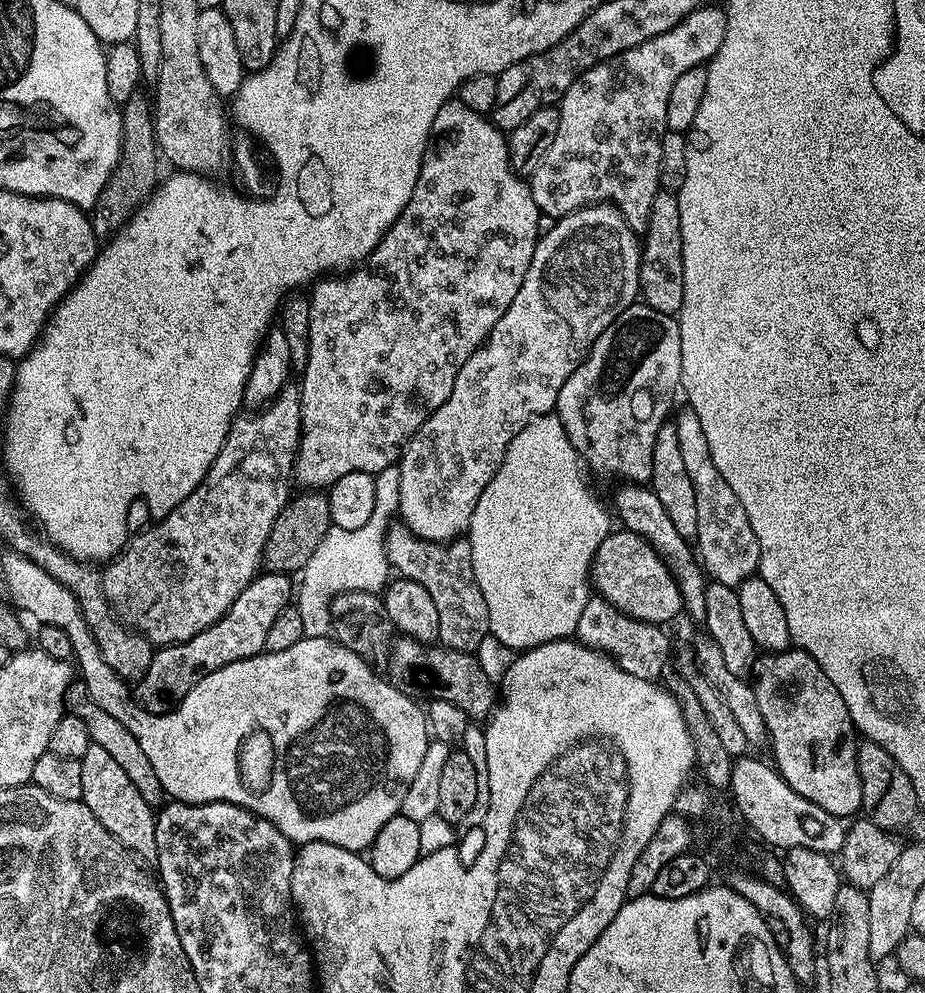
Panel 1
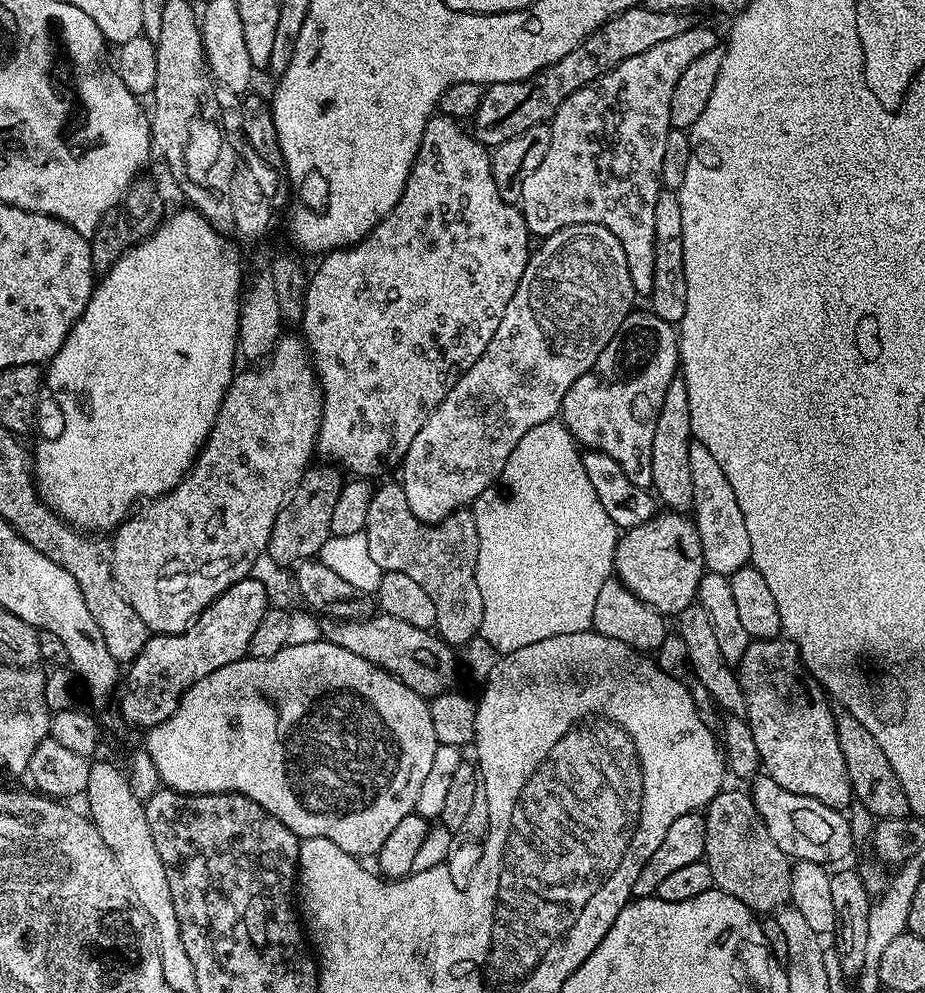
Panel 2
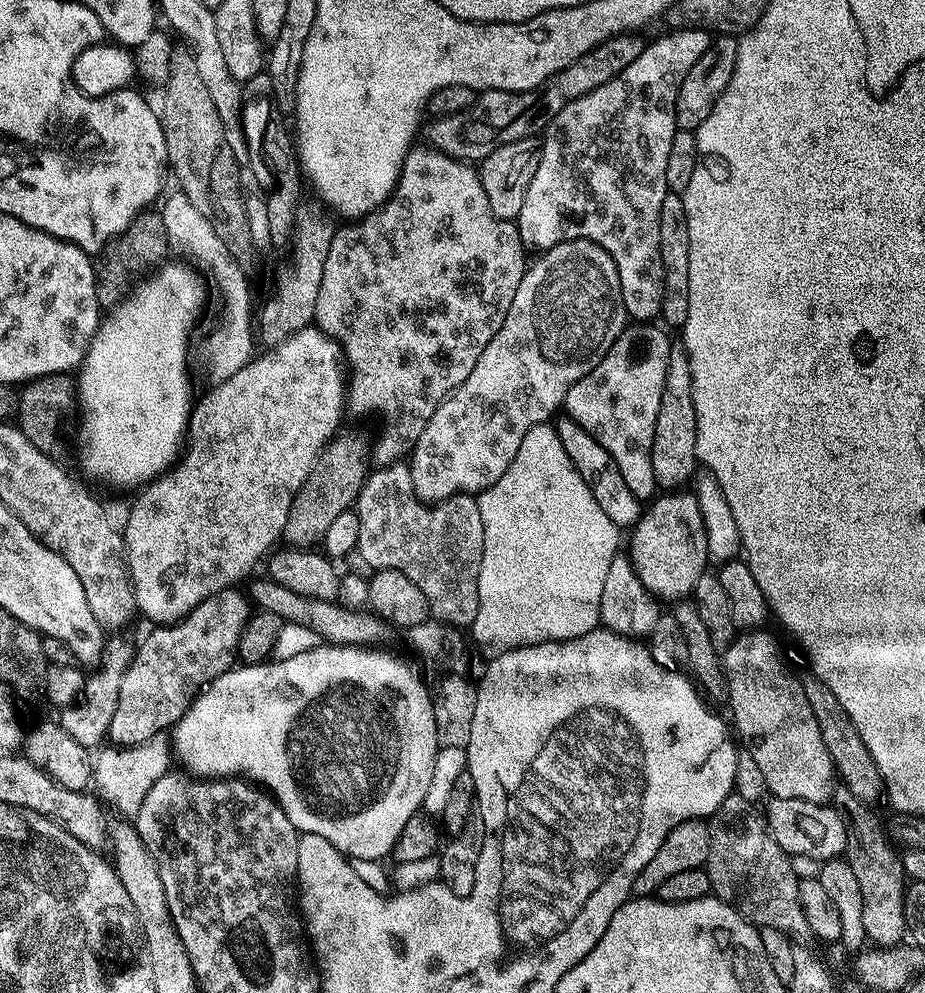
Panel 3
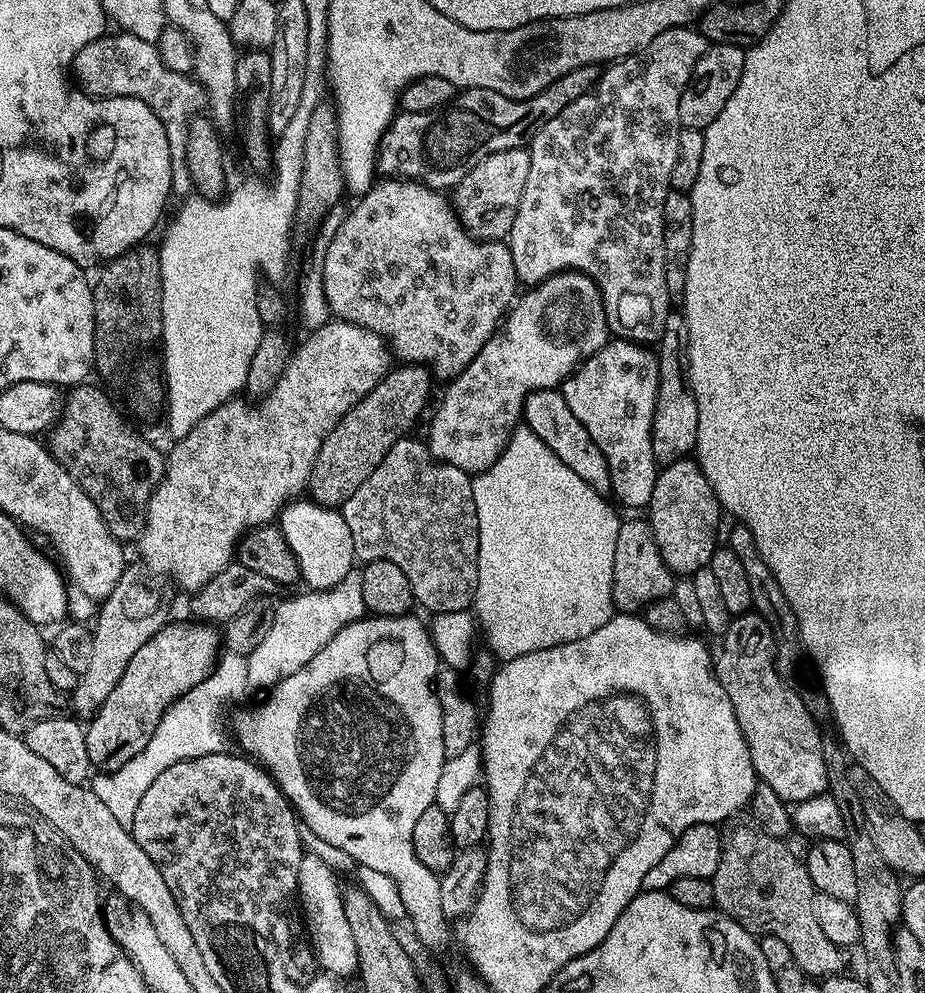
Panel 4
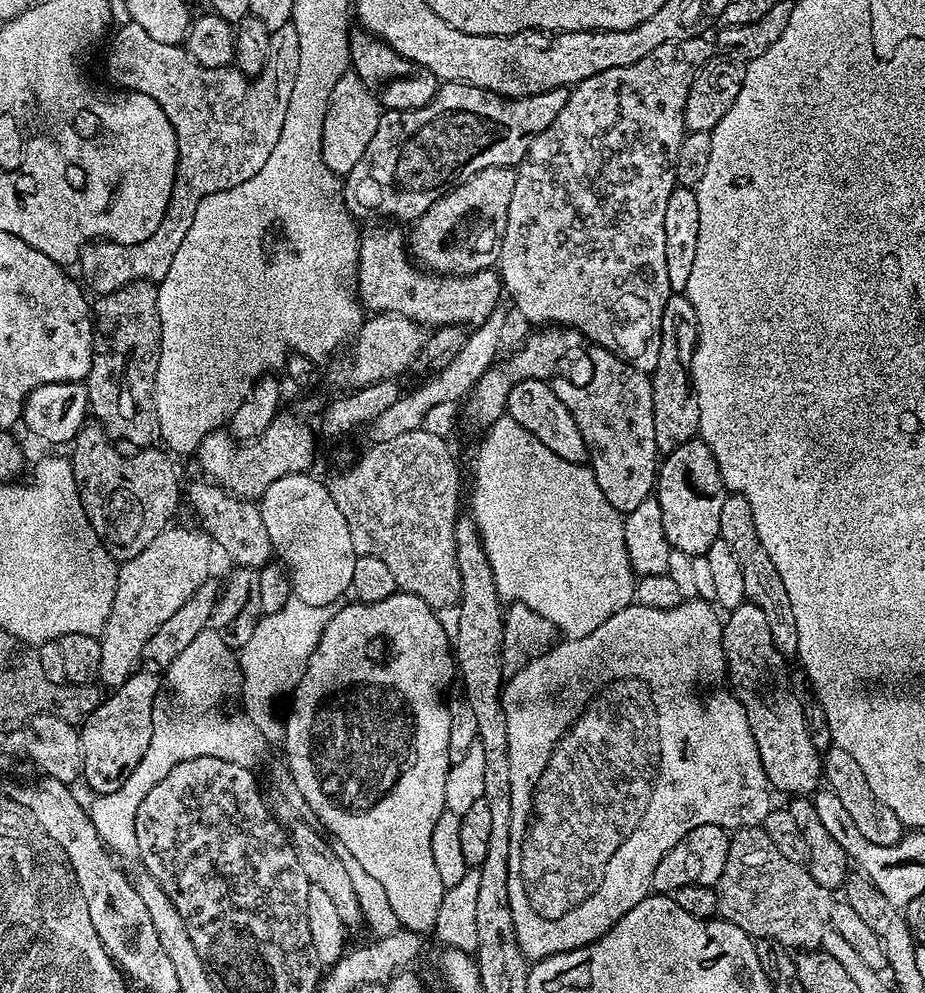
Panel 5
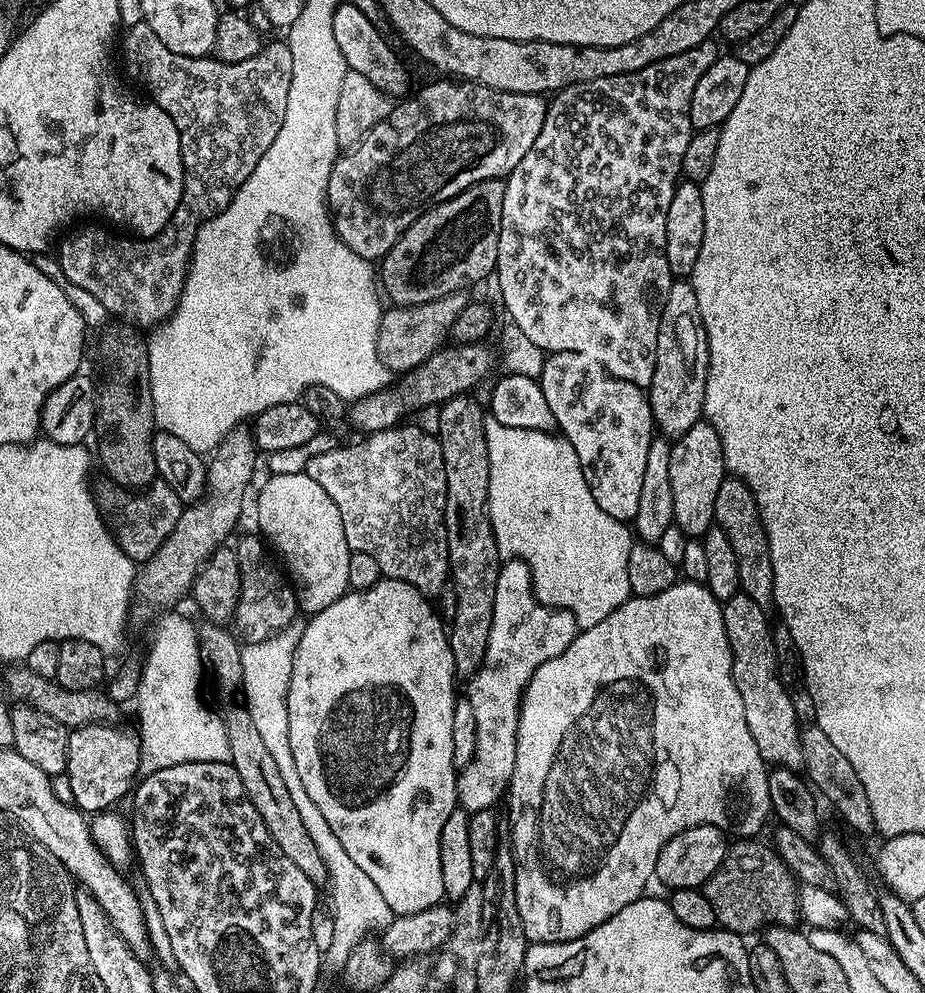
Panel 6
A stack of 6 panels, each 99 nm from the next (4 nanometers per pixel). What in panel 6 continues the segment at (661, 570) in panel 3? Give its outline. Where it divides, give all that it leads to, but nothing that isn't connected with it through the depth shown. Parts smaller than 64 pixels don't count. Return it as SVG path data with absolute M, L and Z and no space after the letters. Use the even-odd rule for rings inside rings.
M700 419L686 434L675 437L670 454L670 491L674 494L675 527L681 528L688 538L700 538L713 527L714 498L718 498L718 486L726 479L722 442L718 430L705 419Z

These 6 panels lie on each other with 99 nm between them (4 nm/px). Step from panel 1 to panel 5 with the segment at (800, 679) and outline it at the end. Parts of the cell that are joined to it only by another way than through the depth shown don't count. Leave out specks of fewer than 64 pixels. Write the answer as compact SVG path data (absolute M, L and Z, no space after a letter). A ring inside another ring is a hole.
M745 602L727 613L723 626L722 646L728 687L738 698L742 710L746 710L746 722L750 722L750 734L754 734L758 758L766 770L769 785L777 793L789 792L789 797L792 798L815 793L822 784L822 754L811 742L802 708L792 693L789 677L786 675L786 669L784 670L785 657L781 656L774 646L774 638L770 638L770 625L766 623L766 617L763 616L762 610L758 610L758 606Z

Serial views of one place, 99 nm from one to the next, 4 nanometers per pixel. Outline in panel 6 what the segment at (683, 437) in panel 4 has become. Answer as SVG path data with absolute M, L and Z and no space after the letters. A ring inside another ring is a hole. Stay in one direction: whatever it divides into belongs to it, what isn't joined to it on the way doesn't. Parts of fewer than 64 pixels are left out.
M684 278L673 279L664 299L658 330L658 350L652 385L646 389L655 431L664 438L686 434L704 415L704 395L708 377L708 343L698 310L698 298L691 283Z

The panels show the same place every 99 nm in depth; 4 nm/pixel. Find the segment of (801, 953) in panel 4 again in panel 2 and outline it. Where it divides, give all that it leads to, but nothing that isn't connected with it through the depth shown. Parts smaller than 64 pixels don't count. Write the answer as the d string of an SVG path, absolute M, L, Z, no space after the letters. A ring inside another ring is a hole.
M721 790L703 809L706 826L704 859L710 866L712 883L726 896L738 898L757 914L775 913L789 903L790 858L770 838L766 826L756 815L747 791Z

